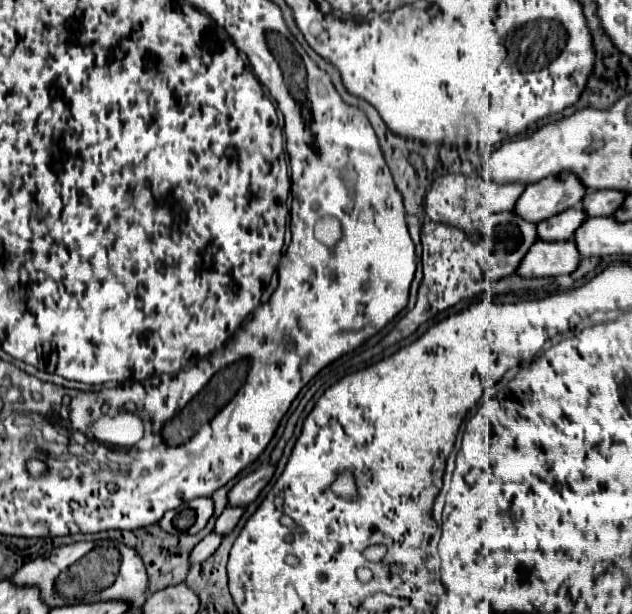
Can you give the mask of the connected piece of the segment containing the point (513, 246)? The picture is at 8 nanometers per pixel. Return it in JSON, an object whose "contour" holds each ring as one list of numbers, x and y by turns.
{"contour":[[504,212,502,224,496,226,492,238,494,238,494,258,496,258,496,280,500,280,516,272,520,260,538,240,536,224,516,216,514,212]]}

